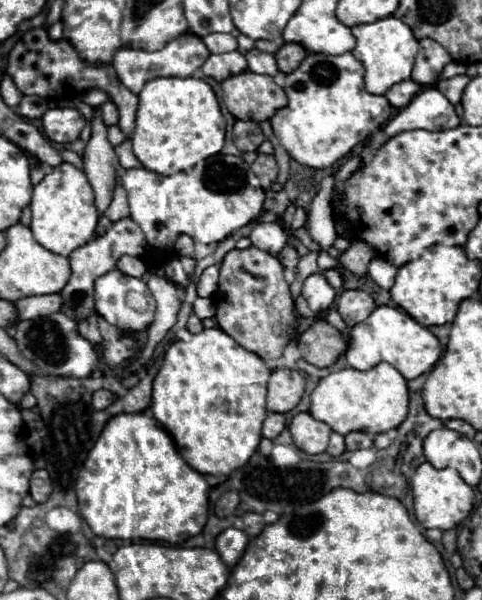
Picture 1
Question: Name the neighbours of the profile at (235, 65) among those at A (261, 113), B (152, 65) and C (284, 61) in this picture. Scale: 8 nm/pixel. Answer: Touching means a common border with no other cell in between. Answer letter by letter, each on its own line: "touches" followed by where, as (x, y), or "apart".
A: touches (234, 74)
B: touches (202, 63)
C: apart

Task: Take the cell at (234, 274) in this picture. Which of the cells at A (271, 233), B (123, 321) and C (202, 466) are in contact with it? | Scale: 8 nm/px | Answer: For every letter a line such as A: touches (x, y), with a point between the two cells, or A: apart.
A: touches (264, 250)
B: apart
C: touches (240, 344)

